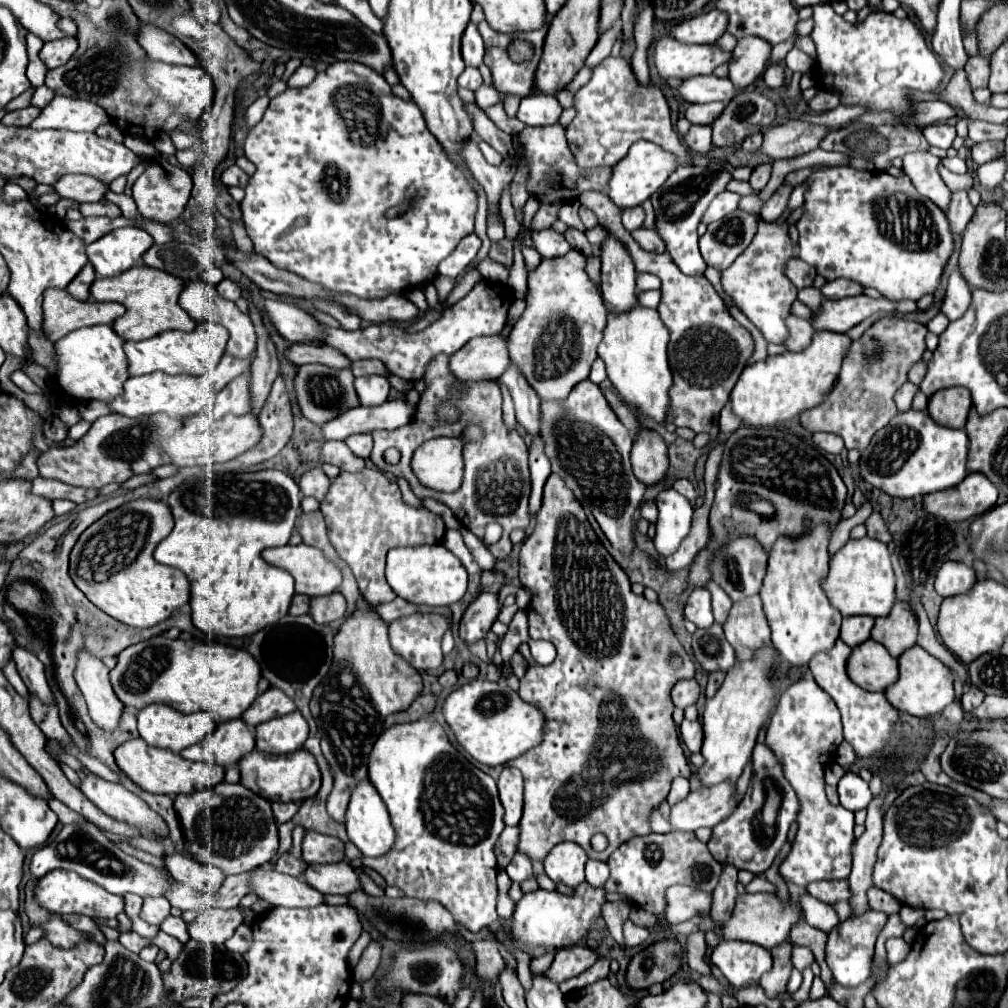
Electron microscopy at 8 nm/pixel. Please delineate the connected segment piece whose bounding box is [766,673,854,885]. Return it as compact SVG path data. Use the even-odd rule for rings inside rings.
M806 673L806 677L791 684L782 692L778 704L775 707L772 717L770 717L770 729L766 735L766 745L774 751L778 757L784 777L790 781L794 787L796 795L800 797L800 815L798 815L798 833L792 843L790 855L784 859L780 865L780 875L784 879L794 881L796 885L806 885L810 881L820 881L820 879L844 879L850 873L852 867L852 841L854 841L854 813L844 809L842 805L830 805L824 793L824 767L832 761L832 751L836 759L836 749L844 741L842 737L842 723L840 723L840 711L836 709L836 703L828 693L814 683L814 677Z

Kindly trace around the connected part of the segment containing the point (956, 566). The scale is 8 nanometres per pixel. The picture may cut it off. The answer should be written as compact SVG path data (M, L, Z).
M948 561L938 569L934 589L942 597L952 597L966 593L976 583L976 573L972 567L956 561Z

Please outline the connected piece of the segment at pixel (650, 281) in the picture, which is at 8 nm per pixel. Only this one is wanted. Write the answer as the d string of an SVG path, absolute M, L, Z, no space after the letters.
M638 273L638 275L636 275L636 287L638 287L638 291L660 289L660 279L658 279L656 275L648 275L648 273Z

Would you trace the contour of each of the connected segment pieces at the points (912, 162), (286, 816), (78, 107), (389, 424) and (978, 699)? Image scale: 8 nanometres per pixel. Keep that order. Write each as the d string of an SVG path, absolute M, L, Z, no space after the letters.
M916 151L904 157L904 173L910 177L918 193L926 195L942 211L948 211L952 193L942 181L938 173L938 165L940 165L940 159L930 155L928 151Z
M272 803L272 811L274 811L274 817L284 823L284 821L290 821L296 811L298 811L298 805L296 803Z
M54 97L40 115L32 121L30 129L66 129L76 132L96 131L98 125L108 123L110 117L100 105L84 99Z
M386 401L378 407L354 407L320 425L324 439L346 439L354 433L370 433L376 429L396 429L406 425L414 415L414 407L406 401Z
M968 687L966 693L962 695L962 707L964 707L964 711L972 711L972 709L976 709L976 707L982 703L982 699L984 699L984 693L982 693L980 689L976 689L976 687Z

